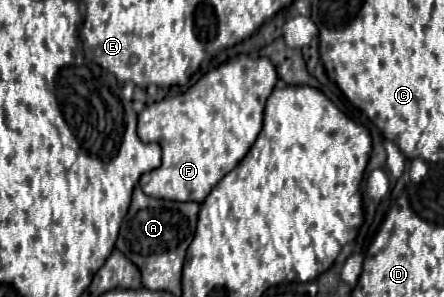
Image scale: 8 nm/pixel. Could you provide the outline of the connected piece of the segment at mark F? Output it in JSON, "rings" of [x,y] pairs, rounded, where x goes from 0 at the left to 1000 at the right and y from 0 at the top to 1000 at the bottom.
{"rings":[[[536,189],[464,242],[419,310],[329,357],[311,391],[311,458],[320,478],[369,478],[369,545],[315,599],[315,633],[347,667],[455,687],[482,620],[568,498],[590,438],[595,343],[622,276],[626,249],[604,195]]]}

